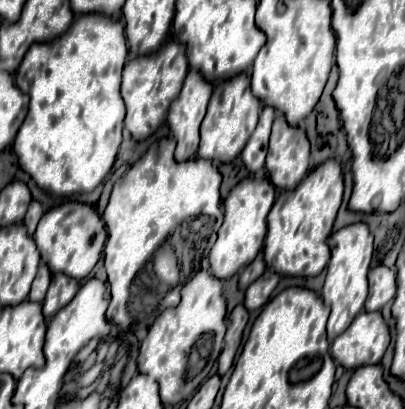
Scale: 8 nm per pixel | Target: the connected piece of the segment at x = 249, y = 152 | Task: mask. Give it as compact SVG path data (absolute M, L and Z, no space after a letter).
M262 108L260 120L252 136L248 138L244 150L242 150L242 162L250 172L258 172L264 168L264 158L268 150L268 138L270 138L270 126L274 120L274 110L272 108Z

